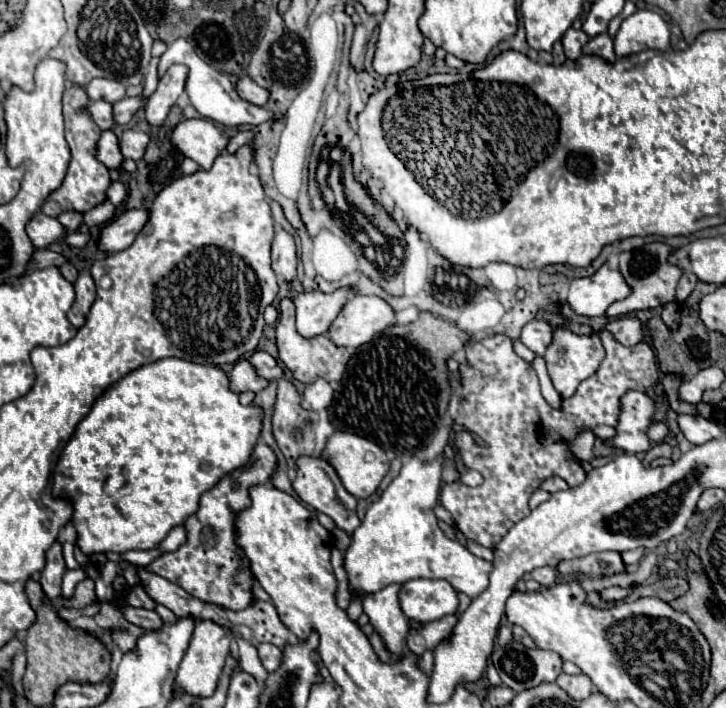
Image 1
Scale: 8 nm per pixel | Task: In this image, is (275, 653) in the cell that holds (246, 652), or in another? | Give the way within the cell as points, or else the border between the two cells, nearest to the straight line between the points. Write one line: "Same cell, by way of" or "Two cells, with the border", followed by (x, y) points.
Two cells, with the border (256, 645), (259, 658), (261, 659), (261, 664), (263, 665), (263, 668), (265, 668), (265, 670), (269, 673)

